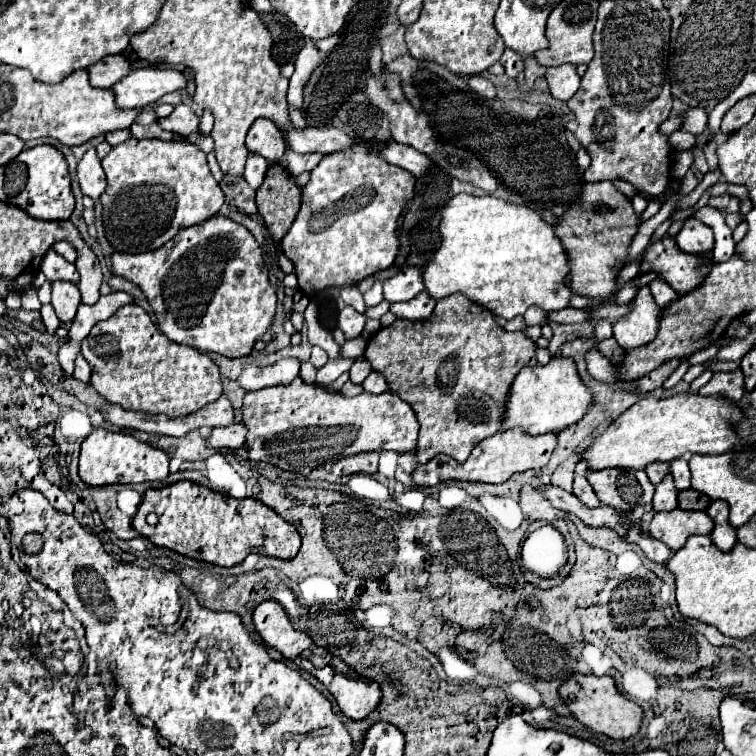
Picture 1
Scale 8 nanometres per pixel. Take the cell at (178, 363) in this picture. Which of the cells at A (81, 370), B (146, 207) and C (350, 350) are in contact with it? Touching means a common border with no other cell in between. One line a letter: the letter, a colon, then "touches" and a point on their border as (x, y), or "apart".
A: touches (88, 364)
B: apart
C: apart

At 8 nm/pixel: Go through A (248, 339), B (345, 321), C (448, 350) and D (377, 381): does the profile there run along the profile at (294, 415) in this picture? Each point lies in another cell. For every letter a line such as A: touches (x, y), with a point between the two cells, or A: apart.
A: apart
B: apart
C: touches (415, 416)
D: touches (376, 393)

